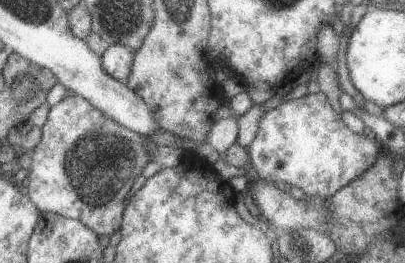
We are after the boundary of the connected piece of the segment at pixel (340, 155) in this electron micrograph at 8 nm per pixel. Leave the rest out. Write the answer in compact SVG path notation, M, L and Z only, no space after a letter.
M322 92L283 101L259 119L255 139L246 147L250 170L267 181L293 185L306 195L329 198L360 177L382 152L376 138L349 131Z

